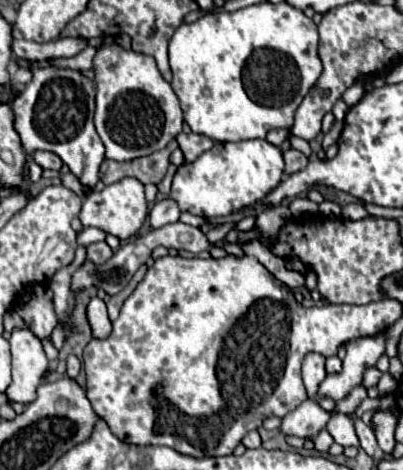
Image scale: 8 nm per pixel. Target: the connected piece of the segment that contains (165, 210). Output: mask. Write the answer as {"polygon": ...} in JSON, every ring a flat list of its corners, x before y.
{"polygon":[[164,199,164,201,158,201,152,211,150,211,150,223,154,229,158,227,164,227,168,223,176,223,180,217,180,209,178,205,174,203,174,199]]}

